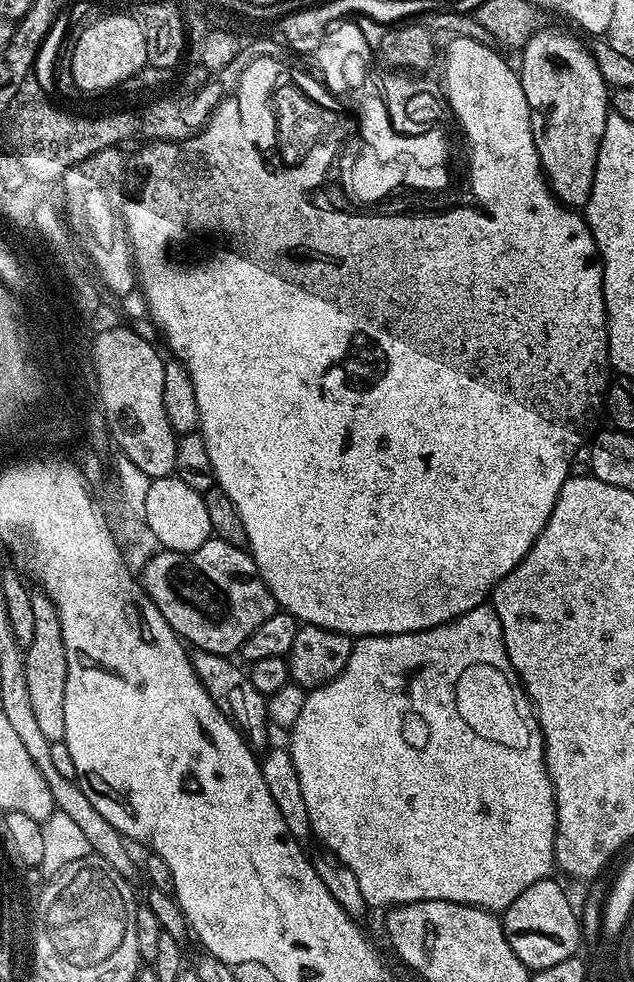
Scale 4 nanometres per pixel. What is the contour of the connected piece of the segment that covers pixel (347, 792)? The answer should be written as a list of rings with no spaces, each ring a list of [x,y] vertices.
[[[485,602],[478,605],[474,610],[470,610],[466,615],[458,617],[456,620],[449,620],[446,624],[439,624],[433,628],[427,628],[421,632],[407,632],[406,634],[394,634],[393,636],[362,636],[353,643],[350,662],[338,674],[338,678],[331,680],[329,684],[323,684],[321,688],[313,688],[308,692],[306,706],[302,706],[302,714],[298,722],[290,730],[292,744],[290,751],[294,768],[298,770],[298,782],[302,782],[302,799],[306,801],[306,810],[312,823],[312,831],[315,839],[320,839],[325,844],[327,851],[338,857],[350,870],[354,870],[354,878],[358,878],[358,886],[362,889],[362,898],[365,905],[376,908],[391,909],[397,904],[409,904],[410,902],[422,902],[423,900],[445,900],[446,902],[458,902],[459,904],[469,904],[475,908],[486,908],[489,912],[497,914],[503,913],[504,909],[522,894],[534,882],[547,880],[553,875],[556,868],[556,791],[552,788],[552,779],[548,773],[548,767],[544,761],[544,735],[540,729],[540,723],[536,717],[536,710],[532,706],[532,701],[524,692],[524,686],[520,682],[520,675],[514,670],[510,658],[504,645],[504,634],[502,626],[498,620],[498,614],[493,610],[491,603]]]

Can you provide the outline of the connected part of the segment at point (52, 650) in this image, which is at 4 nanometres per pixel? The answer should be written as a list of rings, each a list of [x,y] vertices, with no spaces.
[[[42,590],[32,592],[34,606],[34,638],[24,648],[26,687],[30,707],[34,710],[34,719],[39,729],[50,741],[63,740],[66,734],[66,646],[62,642],[62,622],[54,602]]]

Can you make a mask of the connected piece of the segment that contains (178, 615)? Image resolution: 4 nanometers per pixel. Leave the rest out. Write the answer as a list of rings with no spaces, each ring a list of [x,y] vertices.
[[[213,538],[193,552],[160,550],[157,553],[157,556],[150,557],[144,564],[144,590],[154,606],[158,606],[162,618],[166,618],[177,636],[193,649],[231,657],[239,653],[246,638],[250,638],[250,634],[254,634],[254,630],[258,630],[258,626],[262,626],[262,622],[266,622],[266,618],[278,610],[276,599],[260,576],[258,566],[252,561],[252,553],[243,548]]]

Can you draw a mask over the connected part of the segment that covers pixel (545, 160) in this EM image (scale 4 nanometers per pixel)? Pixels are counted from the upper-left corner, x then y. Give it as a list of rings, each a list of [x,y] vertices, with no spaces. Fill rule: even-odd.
[[[541,27],[524,44],[519,53],[518,75],[526,102],[532,107],[532,133],[534,146],[538,150],[540,165],[548,177],[548,187],[561,204],[580,210],[590,198],[594,186],[594,170],[598,162],[598,146],[606,130],[606,118],[610,114],[610,85],[604,81],[591,51],[576,36],[559,32],[556,28]]]

